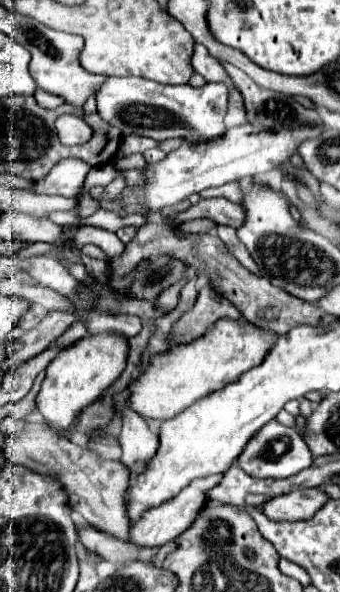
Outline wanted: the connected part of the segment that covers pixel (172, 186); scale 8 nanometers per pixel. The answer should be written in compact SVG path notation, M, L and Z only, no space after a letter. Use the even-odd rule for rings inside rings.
M229 92L228 111L224 124L226 125L224 137L208 141L208 143L200 143L200 145L182 143L180 149L176 149L174 153L168 153L162 163L148 165L146 189L134 191L128 187L124 191L122 205L132 209L134 213L144 215L144 207L160 211L162 207L180 203L182 199L194 193L200 193L206 187L218 187L228 181L250 179L250 177L257 177L257 181L269 183L272 188L281 190L283 173L279 169L280 165L290 161L290 155L298 151L298 145L302 141L310 137L318 137L318 133L322 133L322 129L318 127L294 129L294 131L288 131L288 129L260 131L254 125L246 123L245 113L236 106L231 92Z

